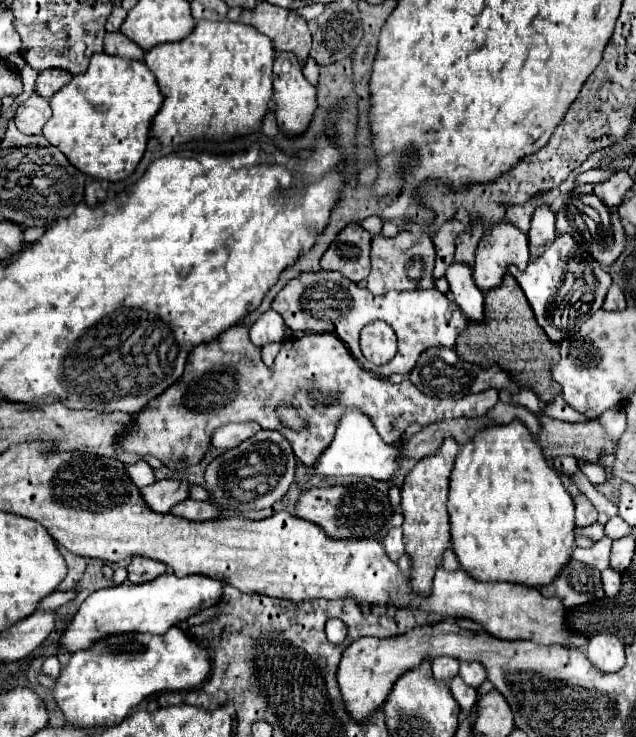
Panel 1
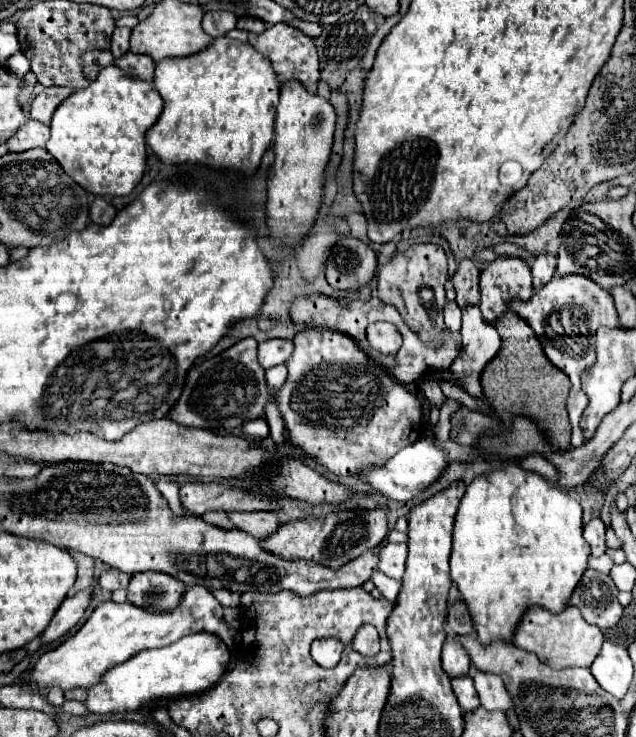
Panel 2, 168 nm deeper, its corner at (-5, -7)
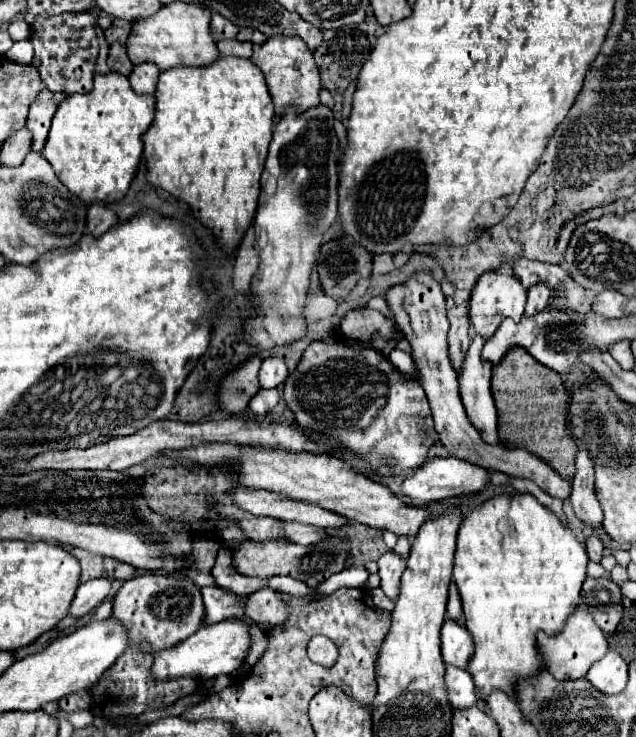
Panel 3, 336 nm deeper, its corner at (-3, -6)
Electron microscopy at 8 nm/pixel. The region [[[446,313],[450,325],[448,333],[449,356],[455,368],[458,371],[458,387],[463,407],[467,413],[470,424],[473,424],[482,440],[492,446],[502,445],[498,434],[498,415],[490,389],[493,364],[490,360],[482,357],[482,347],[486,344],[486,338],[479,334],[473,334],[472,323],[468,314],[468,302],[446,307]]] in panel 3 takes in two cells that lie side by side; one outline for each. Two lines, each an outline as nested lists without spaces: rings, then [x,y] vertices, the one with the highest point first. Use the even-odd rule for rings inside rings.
[[[463,302],[460,306],[452,306],[452,308],[446,307],[446,313],[450,325],[448,333],[449,356],[455,371],[459,371],[473,334],[468,314],[468,302]]]
[[[472,334],[472,340],[461,363],[461,369],[458,371],[458,387],[469,423],[475,426],[484,442],[496,447],[502,445],[502,441],[500,441],[498,434],[497,409],[490,389],[494,365],[490,360],[485,360],[482,357],[482,347],[485,344],[486,338],[482,338],[479,334]]]

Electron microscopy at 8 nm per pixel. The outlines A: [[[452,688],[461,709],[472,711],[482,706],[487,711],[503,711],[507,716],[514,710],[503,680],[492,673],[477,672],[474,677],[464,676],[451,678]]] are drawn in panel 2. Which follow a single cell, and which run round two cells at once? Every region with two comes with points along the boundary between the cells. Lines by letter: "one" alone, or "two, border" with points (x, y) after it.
A: two, border (472, 677), (476, 691), (480, 705)

